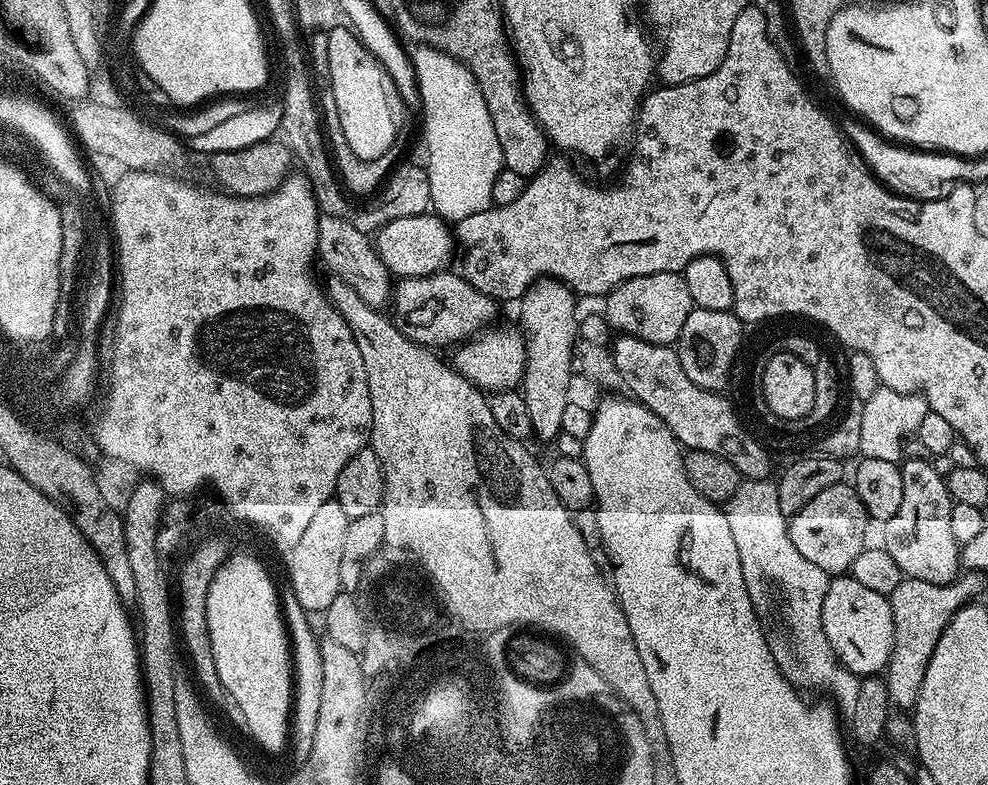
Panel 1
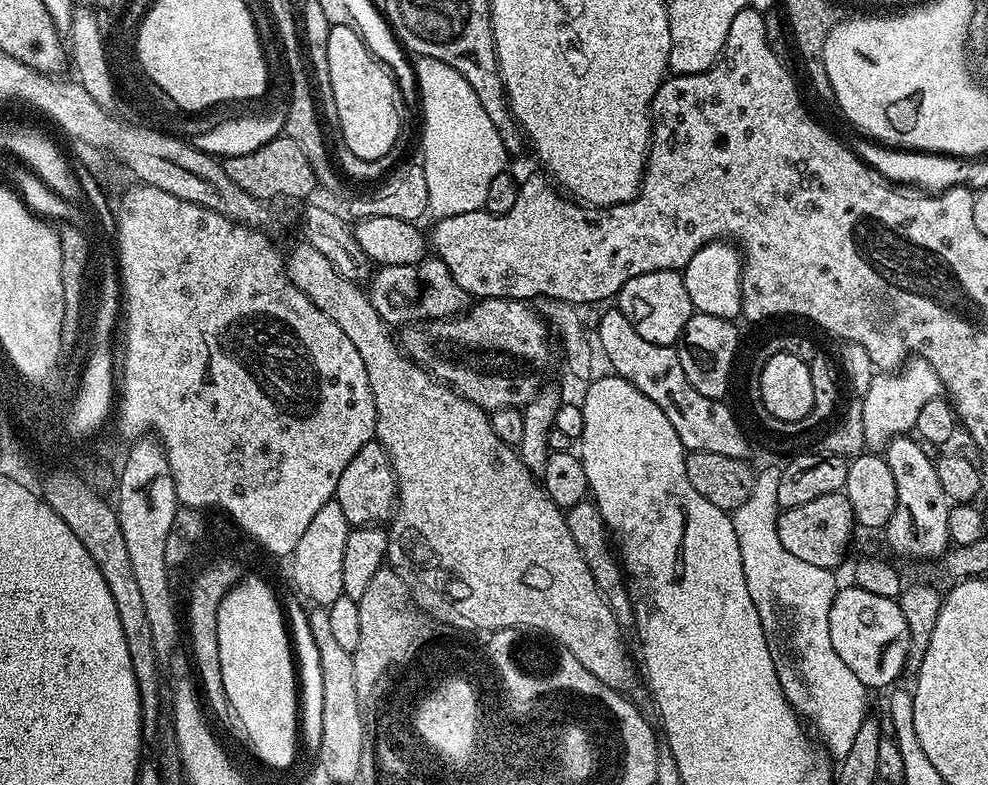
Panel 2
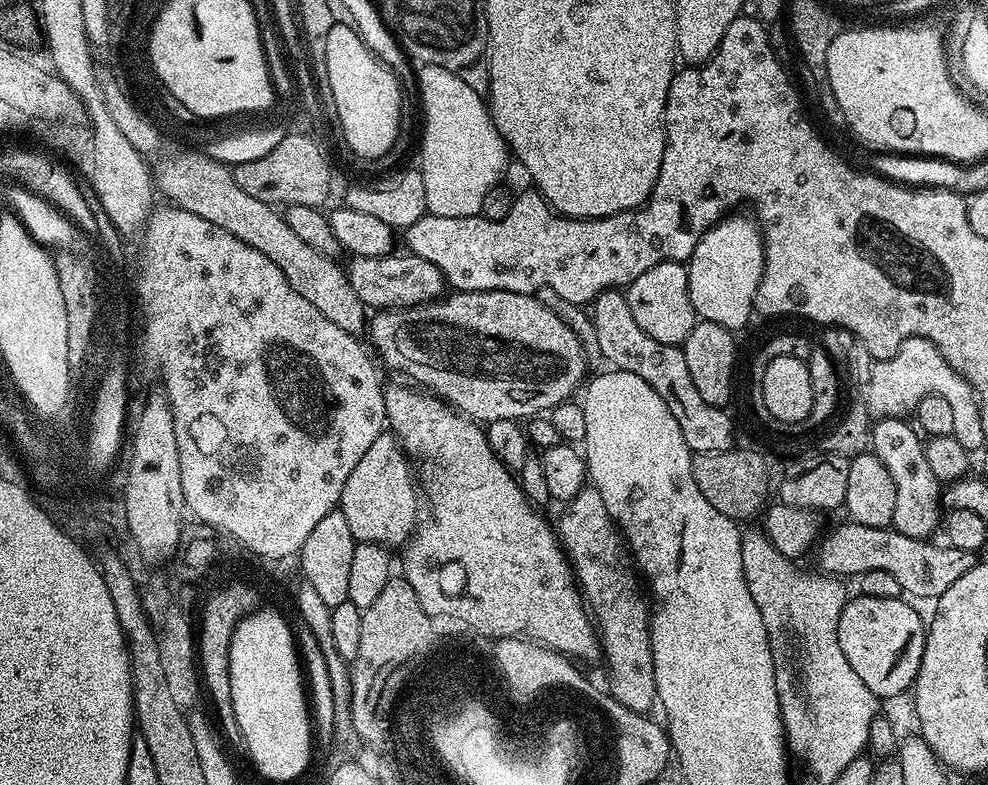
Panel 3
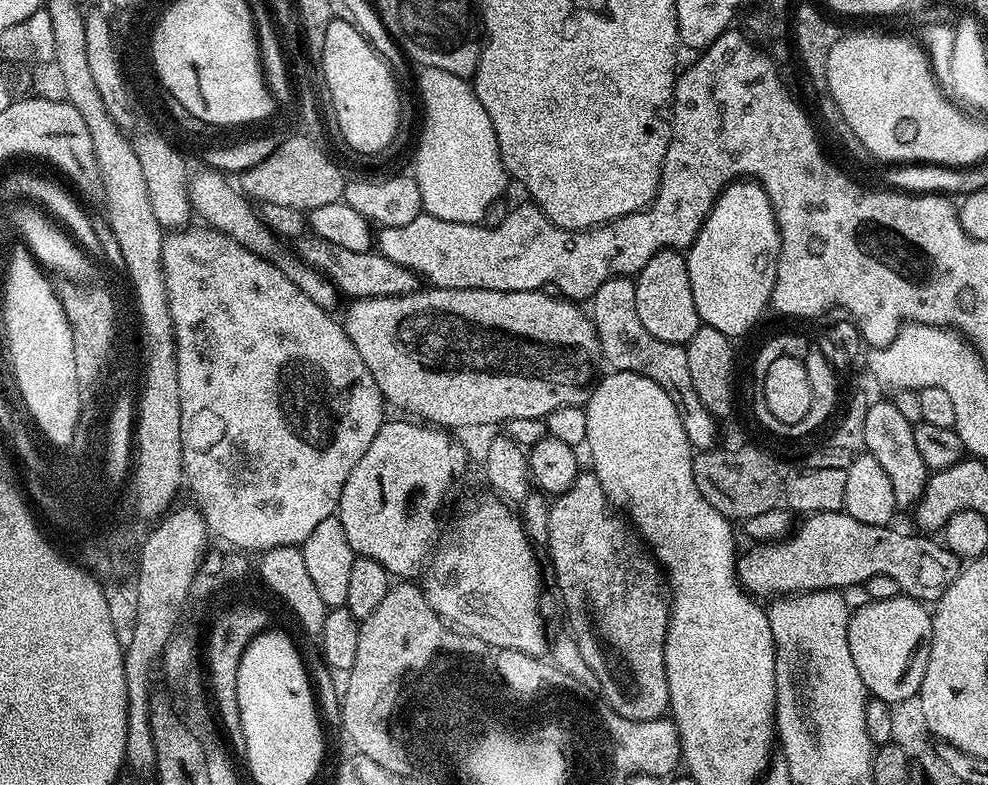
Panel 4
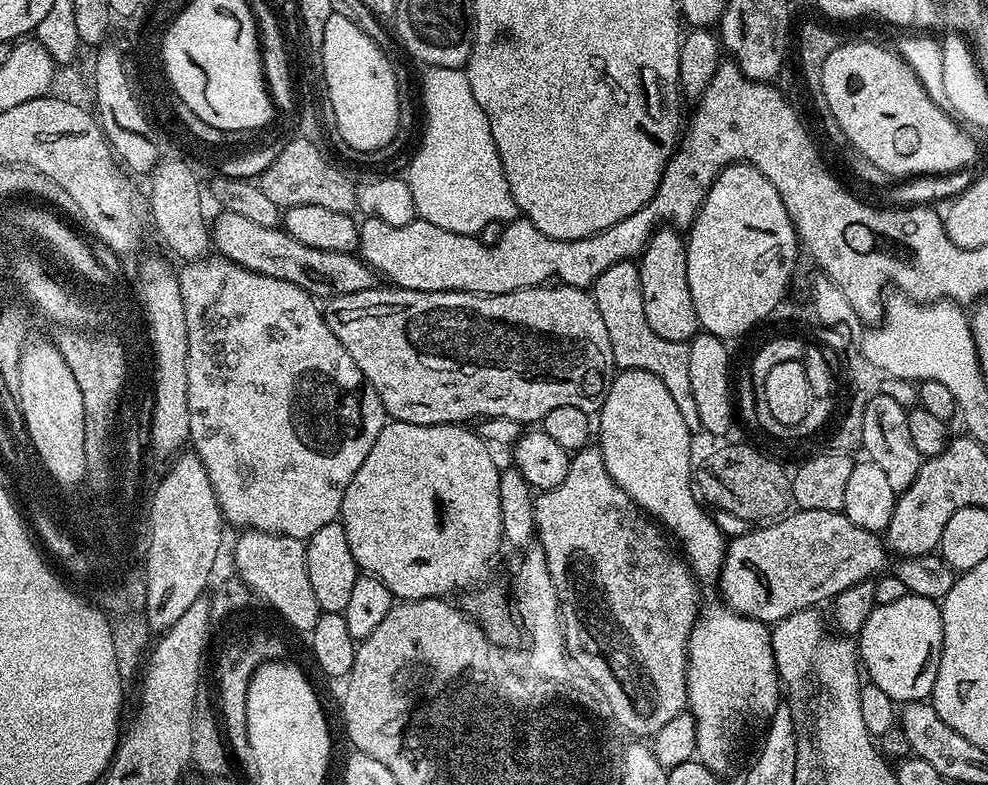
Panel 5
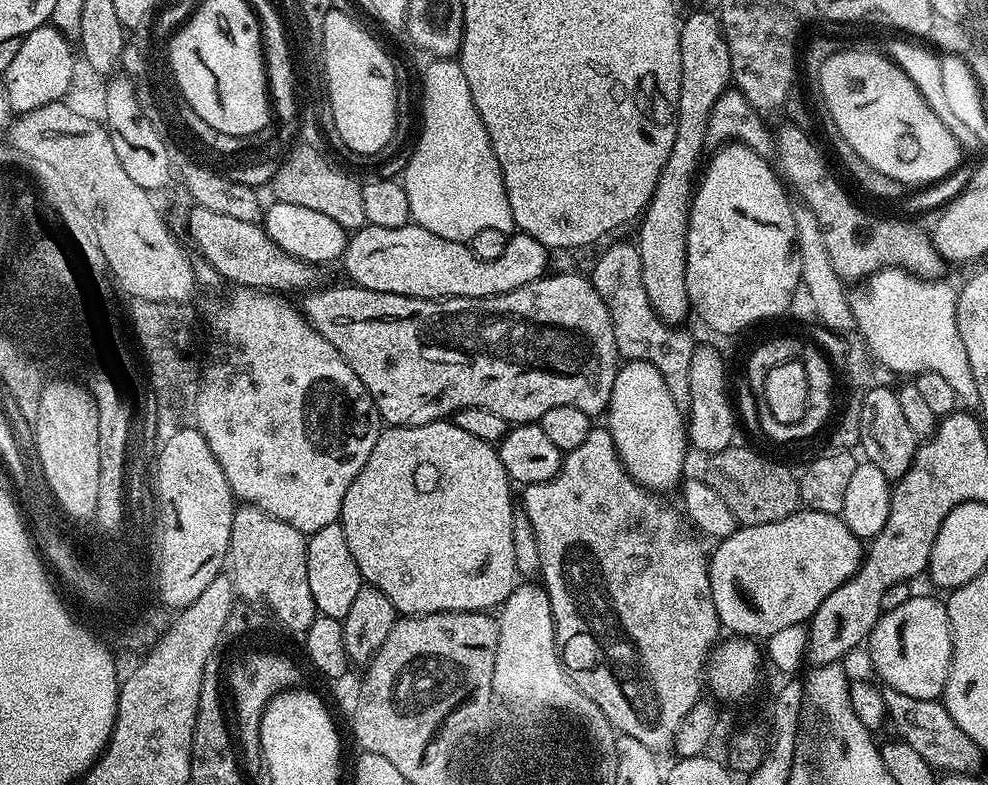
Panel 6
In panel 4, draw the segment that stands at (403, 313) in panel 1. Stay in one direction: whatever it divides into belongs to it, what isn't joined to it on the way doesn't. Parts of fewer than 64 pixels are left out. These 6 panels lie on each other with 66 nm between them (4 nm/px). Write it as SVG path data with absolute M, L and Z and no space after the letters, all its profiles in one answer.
M315 238L301 239L294 248L295 255L299 256L305 264L310 265L315 272L322 275L335 286L341 297L359 298L386 298L387 296L405 296L417 291L418 277L406 266L398 266L398 262L390 262L390 258L383 256L380 251L355 252L342 250L334 242L326 242Z

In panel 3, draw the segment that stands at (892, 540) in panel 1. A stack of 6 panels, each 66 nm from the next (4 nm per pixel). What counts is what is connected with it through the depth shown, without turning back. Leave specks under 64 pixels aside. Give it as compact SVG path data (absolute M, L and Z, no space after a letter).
M885 416L877 419L872 426L870 451L886 466L894 482L894 518L891 527L906 534L906 538L927 540L942 524L942 485L930 471L924 453L924 440L921 433L904 418Z

